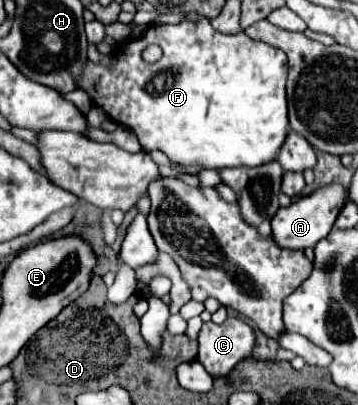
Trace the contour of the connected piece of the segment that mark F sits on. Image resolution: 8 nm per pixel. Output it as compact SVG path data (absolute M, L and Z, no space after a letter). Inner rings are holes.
M198 18L198 20L186 20L180 24L166 24L166 26L148 26L148 30L144 32L142 38L130 40L124 48L116 48L116 58L118 62L112 66L98 66L88 62L88 66L84 68L84 78L80 78L80 88L86 90L90 94L90 98L94 100L96 106L100 106L114 122L134 130L134 134L138 136L140 144L144 150L162 150L170 160L186 164L186 166L198 166L204 170L220 170L220 168L238 168L238 166L246 166L246 168L256 168L268 162L274 162L286 136L288 136L288 104L286 104L286 76L288 76L288 58L282 50L268 46L264 42L252 40L248 38L244 32L236 32L236 34L222 34L218 30L212 28L208 18ZM148 44L158 44L162 48L162 58L156 64L146 64L142 62L140 54Z

